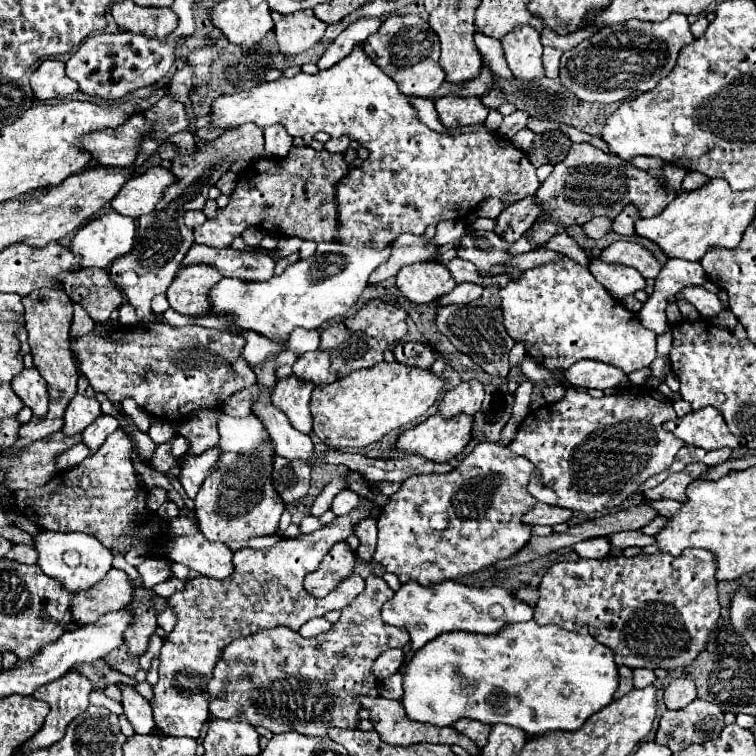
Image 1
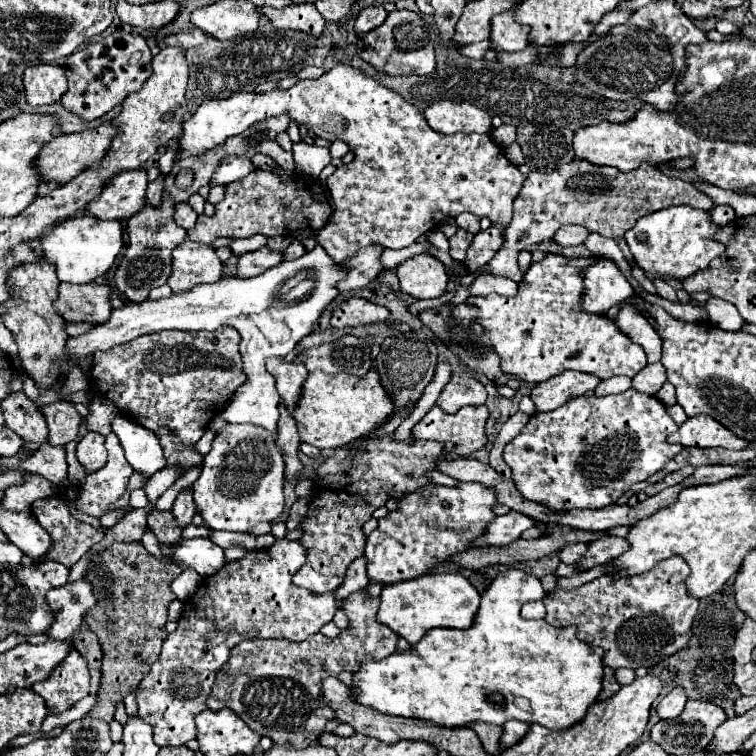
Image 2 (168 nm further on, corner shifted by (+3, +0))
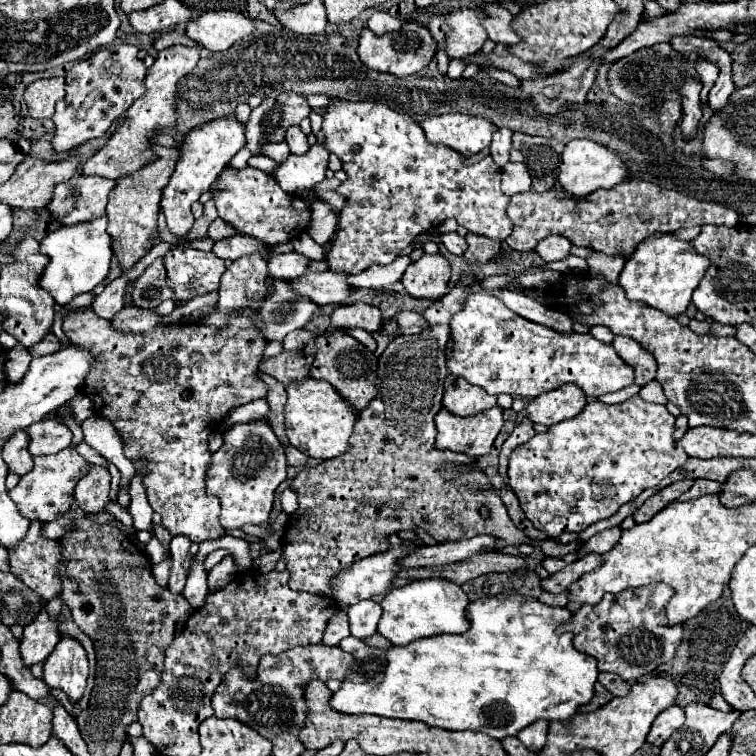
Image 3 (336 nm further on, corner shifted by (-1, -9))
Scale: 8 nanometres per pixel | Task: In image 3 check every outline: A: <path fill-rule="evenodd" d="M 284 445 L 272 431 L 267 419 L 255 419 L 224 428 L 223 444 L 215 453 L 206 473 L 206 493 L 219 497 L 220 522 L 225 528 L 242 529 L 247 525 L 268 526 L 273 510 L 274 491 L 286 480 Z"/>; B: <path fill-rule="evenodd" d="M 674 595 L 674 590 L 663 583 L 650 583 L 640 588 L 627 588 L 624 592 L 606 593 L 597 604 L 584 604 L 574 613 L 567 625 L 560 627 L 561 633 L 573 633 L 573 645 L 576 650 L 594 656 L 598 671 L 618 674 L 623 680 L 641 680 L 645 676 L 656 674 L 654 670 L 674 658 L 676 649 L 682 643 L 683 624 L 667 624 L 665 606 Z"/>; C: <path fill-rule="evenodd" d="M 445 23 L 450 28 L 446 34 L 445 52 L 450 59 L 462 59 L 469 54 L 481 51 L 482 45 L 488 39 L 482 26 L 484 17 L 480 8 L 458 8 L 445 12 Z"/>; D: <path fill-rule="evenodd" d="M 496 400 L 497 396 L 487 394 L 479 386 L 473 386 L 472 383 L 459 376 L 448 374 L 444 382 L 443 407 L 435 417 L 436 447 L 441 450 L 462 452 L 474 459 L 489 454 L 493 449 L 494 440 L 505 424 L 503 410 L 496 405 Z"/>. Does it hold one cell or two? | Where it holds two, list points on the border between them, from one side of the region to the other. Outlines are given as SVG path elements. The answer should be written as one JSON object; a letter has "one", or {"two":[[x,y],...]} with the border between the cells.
{"A":"one","B":"one","C":"one","D":{"two":[[495,405],[472,415],[463,416],[451,413],[443,407]]}}

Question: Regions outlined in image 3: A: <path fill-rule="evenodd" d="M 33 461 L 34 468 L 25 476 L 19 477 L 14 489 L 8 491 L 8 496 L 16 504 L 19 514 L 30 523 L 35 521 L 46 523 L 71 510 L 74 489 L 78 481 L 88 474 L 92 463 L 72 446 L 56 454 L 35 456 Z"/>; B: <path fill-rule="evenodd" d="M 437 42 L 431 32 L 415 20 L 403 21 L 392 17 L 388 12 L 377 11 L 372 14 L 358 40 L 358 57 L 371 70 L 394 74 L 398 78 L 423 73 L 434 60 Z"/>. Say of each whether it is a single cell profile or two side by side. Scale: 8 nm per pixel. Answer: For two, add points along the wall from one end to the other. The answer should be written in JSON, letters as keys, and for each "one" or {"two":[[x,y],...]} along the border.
{"A":"one","B":{"two":[[403,21],[399,29],[380,34],[366,27]]}}

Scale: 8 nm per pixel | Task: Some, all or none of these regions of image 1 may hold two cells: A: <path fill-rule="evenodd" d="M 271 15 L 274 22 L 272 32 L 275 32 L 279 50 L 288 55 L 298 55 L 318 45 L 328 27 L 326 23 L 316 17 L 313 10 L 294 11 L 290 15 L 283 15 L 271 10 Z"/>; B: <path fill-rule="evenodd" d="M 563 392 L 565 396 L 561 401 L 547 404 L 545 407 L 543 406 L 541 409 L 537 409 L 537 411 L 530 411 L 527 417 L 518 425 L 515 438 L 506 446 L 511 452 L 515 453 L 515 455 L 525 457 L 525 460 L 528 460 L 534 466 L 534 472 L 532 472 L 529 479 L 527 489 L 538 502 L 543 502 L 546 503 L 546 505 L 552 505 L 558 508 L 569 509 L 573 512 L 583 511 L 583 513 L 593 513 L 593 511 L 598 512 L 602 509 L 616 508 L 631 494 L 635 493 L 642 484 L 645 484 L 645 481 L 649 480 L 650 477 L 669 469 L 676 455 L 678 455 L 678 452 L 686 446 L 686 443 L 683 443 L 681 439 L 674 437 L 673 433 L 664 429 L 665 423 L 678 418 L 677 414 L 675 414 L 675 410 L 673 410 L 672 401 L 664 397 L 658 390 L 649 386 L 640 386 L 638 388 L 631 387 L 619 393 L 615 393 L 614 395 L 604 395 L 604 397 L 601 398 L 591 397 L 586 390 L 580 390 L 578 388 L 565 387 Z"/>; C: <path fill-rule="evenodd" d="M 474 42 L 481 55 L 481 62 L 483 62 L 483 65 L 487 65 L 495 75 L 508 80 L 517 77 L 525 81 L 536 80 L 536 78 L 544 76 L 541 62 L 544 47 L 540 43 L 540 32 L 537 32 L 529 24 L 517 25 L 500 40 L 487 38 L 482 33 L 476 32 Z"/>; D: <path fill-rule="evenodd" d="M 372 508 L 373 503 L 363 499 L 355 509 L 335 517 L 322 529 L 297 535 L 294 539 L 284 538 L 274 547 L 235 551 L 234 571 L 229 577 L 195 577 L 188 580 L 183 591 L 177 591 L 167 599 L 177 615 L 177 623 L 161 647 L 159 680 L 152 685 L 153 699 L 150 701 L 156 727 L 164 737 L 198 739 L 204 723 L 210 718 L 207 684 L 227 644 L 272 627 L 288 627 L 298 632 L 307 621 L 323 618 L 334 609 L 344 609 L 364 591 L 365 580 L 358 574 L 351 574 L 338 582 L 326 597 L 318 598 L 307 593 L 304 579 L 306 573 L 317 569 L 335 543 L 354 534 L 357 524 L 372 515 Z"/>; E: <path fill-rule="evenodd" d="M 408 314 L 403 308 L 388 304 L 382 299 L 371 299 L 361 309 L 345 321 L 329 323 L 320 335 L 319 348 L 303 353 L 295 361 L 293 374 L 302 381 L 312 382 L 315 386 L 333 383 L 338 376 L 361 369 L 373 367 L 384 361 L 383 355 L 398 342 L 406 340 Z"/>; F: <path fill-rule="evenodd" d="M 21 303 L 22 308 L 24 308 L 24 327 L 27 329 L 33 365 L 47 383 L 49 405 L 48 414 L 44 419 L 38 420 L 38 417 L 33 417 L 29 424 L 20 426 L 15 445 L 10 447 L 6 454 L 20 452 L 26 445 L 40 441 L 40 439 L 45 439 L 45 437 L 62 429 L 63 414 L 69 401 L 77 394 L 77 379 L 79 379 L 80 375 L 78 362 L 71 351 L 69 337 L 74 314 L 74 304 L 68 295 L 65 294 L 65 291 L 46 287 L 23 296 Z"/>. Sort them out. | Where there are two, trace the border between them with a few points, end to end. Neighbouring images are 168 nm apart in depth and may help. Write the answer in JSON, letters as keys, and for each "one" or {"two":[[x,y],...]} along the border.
{"A":"one","B":"one","C":{"two":[[500,40],[504,59],[514,76]]},"D":"one","E":{"two":[[318,349],[327,349],[329,351],[331,354],[331,369],[338,375]]},"F":"one"}

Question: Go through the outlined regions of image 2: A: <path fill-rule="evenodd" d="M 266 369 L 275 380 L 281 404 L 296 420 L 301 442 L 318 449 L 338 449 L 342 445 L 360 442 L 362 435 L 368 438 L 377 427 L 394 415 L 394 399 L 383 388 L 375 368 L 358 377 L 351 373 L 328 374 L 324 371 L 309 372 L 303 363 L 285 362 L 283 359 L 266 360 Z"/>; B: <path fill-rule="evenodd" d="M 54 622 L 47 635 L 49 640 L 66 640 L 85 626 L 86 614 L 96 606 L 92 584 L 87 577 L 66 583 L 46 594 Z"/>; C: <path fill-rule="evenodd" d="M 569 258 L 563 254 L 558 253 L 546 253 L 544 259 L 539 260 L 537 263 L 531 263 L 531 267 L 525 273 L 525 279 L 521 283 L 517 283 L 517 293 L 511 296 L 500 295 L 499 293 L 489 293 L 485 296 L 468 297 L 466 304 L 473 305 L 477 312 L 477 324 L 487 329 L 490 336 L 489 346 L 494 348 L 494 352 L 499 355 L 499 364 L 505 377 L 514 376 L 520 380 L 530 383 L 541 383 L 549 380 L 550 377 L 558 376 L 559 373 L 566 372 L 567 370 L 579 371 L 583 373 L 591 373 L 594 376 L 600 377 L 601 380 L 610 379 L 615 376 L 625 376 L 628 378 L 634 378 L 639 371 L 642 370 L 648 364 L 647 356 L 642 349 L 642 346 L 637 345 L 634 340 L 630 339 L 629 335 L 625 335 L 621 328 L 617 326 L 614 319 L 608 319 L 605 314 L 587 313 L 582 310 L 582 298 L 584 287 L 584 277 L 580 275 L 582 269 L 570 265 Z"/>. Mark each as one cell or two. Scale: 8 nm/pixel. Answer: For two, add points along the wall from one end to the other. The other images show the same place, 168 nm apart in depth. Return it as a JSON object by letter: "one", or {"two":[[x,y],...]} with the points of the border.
{"A":{"two":[[309,372],[302,385],[301,395],[293,410],[293,414]]},"B":"one","C":"one"}

